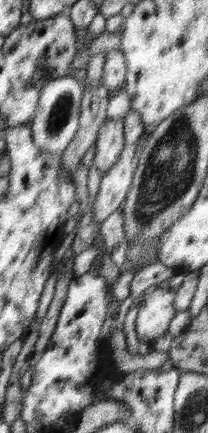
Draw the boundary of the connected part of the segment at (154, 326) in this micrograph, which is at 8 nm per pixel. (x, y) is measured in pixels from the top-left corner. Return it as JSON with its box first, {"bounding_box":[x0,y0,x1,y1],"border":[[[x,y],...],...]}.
{"bounding_box":[135,289,177,343],"border":[[[161,289],[150,290],[136,315],[135,329],[139,342],[155,343],[168,331],[177,313],[172,293]]]}

